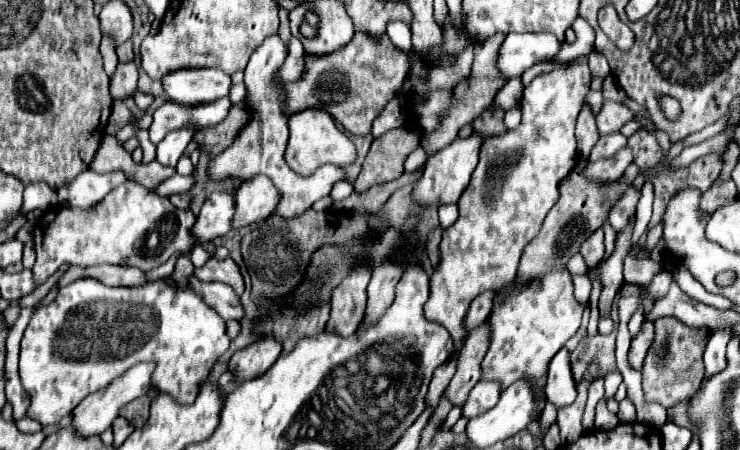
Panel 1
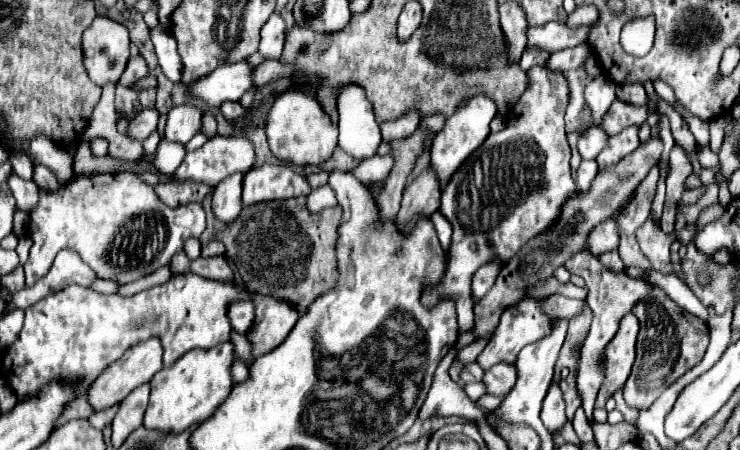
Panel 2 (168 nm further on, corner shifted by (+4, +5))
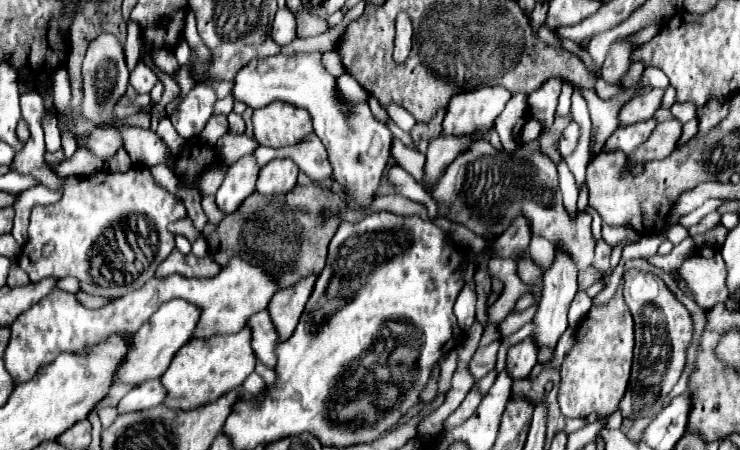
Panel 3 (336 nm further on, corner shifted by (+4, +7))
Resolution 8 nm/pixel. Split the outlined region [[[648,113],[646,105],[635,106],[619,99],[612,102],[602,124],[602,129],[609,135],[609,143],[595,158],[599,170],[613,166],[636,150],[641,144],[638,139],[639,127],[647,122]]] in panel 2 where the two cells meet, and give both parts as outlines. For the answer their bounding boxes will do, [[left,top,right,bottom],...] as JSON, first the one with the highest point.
[[602,99,648,136],[595,126,641,169]]

